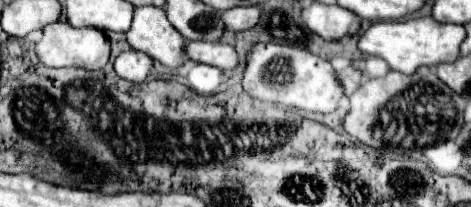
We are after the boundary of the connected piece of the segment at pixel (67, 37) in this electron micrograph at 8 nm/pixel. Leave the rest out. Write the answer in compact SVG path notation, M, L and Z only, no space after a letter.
M58 20L42 30L42 40L36 44L36 54L48 68L76 66L84 70L100 70L110 58L110 42L98 28L72 28L68 22Z

